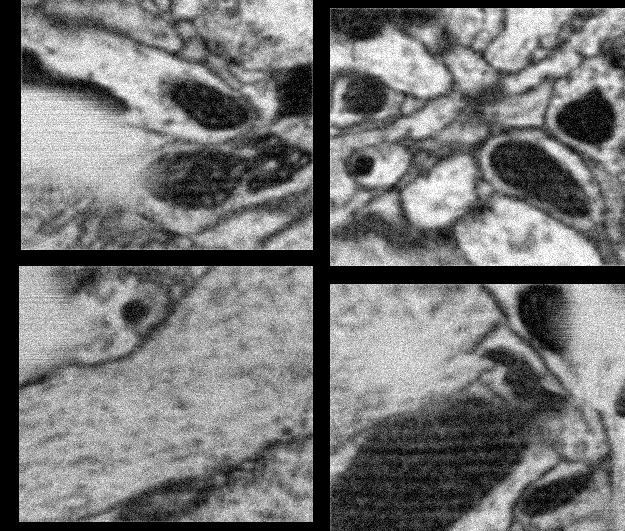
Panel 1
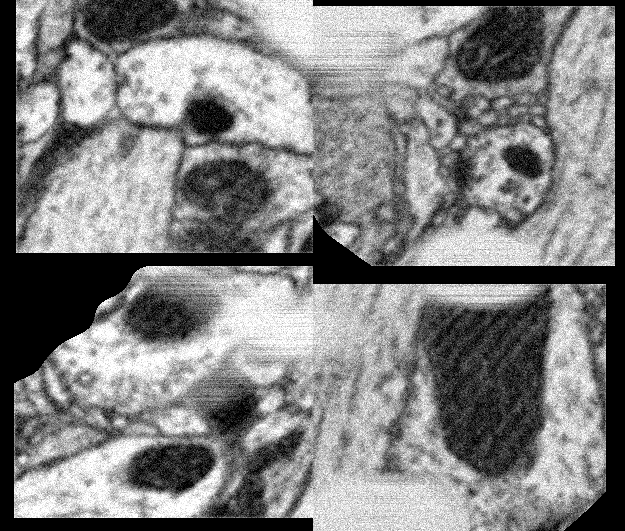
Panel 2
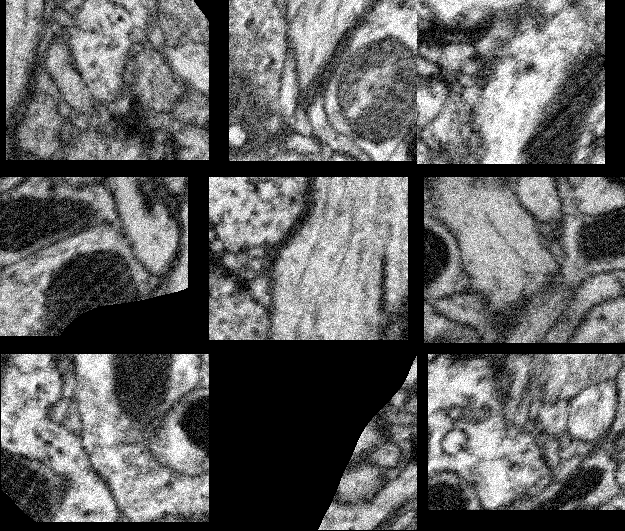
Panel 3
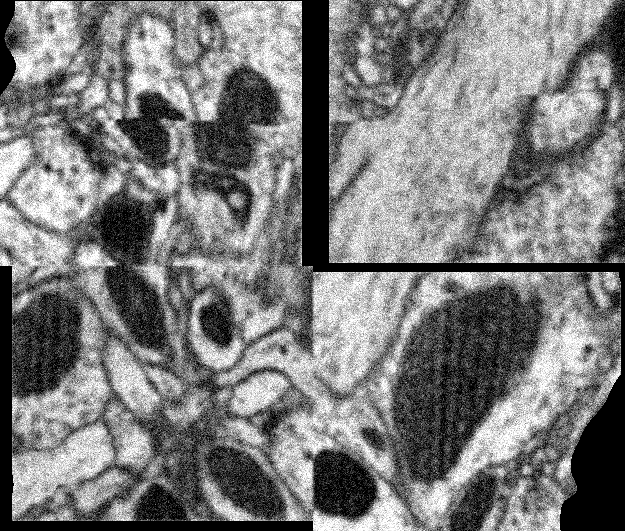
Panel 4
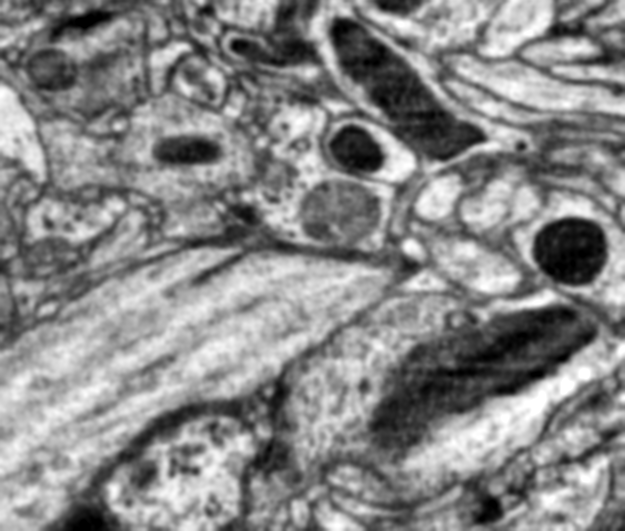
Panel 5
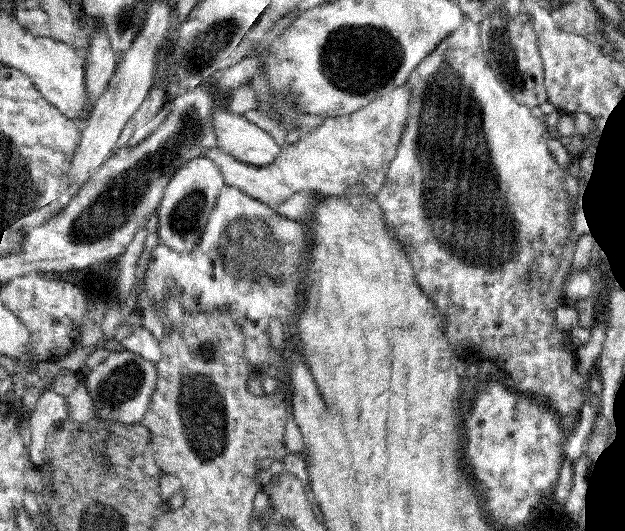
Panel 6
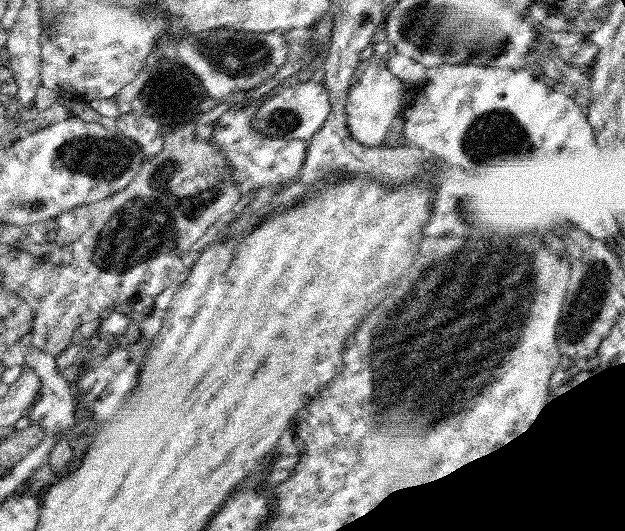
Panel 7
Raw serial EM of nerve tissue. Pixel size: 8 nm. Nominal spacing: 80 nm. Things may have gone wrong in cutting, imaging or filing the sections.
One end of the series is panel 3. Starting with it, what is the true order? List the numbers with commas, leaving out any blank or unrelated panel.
3, 5, 6, 4, 7, 1, 2

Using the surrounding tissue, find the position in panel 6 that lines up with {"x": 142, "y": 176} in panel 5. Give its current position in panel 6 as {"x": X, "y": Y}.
{"x": 233, "y": 470}

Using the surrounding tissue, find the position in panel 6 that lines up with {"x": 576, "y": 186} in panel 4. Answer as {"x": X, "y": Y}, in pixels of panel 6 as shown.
{"x": 537, "y": 375}

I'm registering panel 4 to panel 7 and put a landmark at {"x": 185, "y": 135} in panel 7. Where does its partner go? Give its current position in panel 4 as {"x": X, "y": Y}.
{"x": 170, "y": 233}

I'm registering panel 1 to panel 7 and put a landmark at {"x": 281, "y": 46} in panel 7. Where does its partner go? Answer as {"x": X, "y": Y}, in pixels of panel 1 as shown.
{"x": 399, "y": 107}

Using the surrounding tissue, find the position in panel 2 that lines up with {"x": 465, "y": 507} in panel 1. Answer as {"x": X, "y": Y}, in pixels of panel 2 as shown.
{"x": 542, "y": 312}

